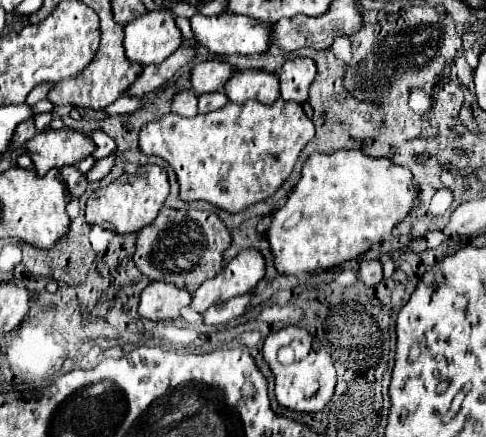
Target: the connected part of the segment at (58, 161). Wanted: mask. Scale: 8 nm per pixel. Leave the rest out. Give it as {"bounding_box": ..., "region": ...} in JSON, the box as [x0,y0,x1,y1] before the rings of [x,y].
{"bounding_box":[26,127,94,175],"region":[[[68,127],[54,131],[36,133],[26,143],[26,153],[30,155],[38,175],[46,175],[52,167],[60,169],[64,165],[78,165],[82,159],[94,153],[94,141]]]}

